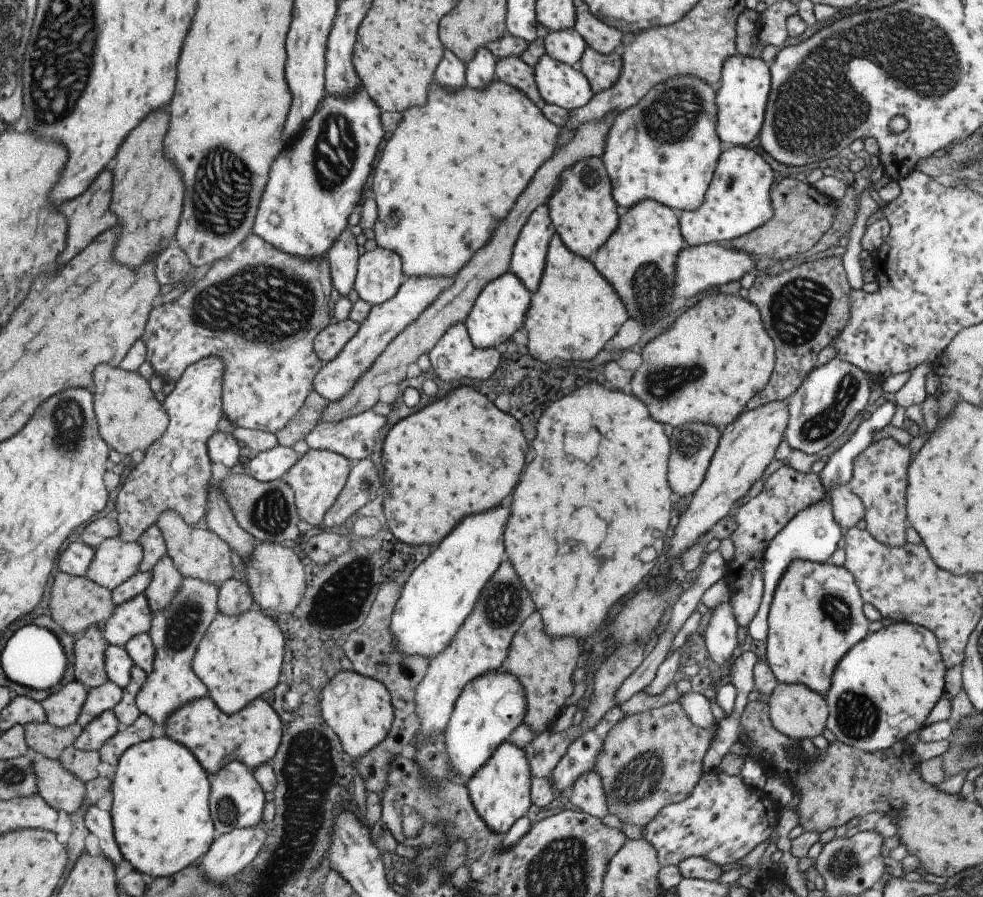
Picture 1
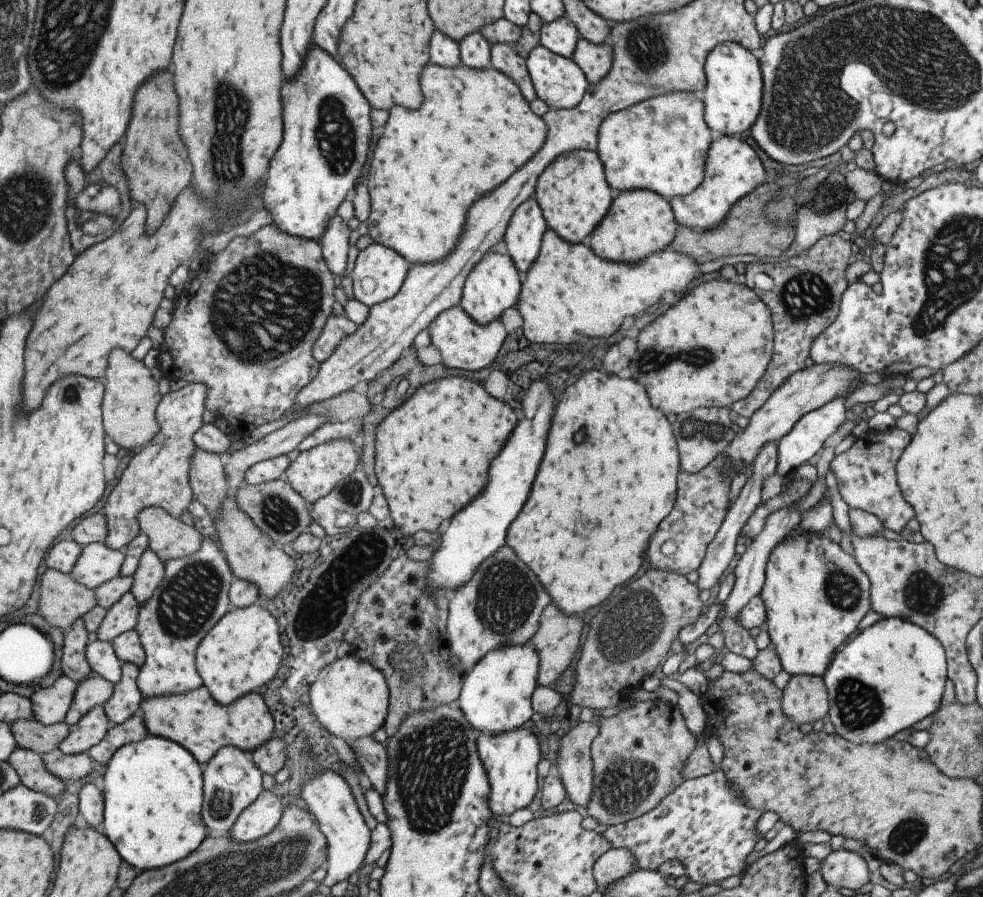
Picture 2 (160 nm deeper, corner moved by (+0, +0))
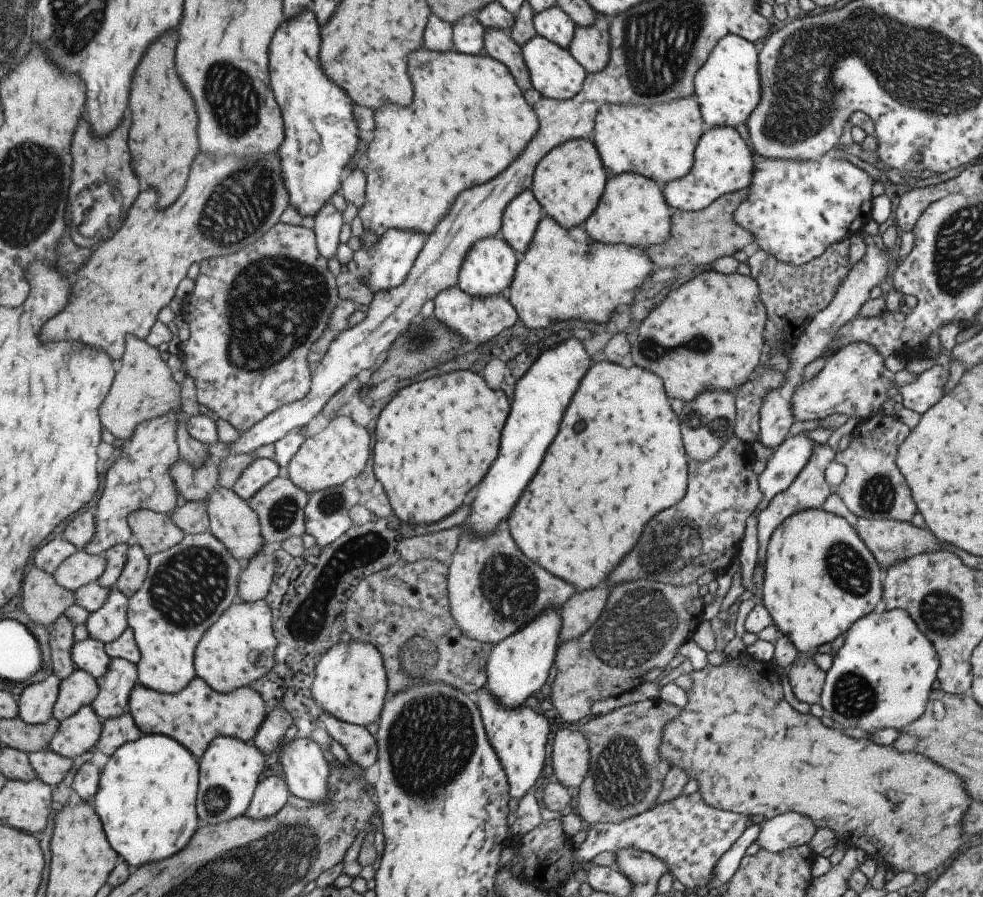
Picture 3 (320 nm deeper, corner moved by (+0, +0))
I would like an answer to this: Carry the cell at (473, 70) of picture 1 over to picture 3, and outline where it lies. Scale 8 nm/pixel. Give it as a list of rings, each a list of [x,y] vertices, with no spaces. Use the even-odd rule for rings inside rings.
[[[467,13],[458,18],[452,26],[452,48],[468,55],[483,54],[484,26],[475,18],[475,14]]]

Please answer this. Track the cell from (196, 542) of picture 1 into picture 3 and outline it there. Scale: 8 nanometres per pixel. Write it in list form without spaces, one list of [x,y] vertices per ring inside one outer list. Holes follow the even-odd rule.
[[[149,509],[130,512],[126,521],[131,539],[139,545],[146,557],[172,547],[185,536],[169,515]]]

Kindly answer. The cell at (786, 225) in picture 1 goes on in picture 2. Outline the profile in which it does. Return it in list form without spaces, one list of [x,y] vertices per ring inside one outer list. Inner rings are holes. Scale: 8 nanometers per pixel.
[[[763,182],[755,187],[739,202],[735,202],[724,223],[718,227],[696,231],[677,224],[676,233],[669,248],[697,262],[715,260],[715,258],[723,258],[724,256],[739,256],[739,254],[777,257],[791,244],[795,230],[795,225],[792,223],[787,227],[779,224],[773,225],[762,214],[764,206],[780,191],[778,186],[779,184],[775,184],[775,182]]]

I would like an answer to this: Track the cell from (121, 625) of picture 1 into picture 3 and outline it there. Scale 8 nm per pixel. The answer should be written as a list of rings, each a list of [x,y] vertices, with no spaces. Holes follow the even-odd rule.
[[[115,586],[108,590],[103,604],[90,612],[84,621],[88,638],[102,643],[115,640],[127,628],[126,606],[128,598]]]

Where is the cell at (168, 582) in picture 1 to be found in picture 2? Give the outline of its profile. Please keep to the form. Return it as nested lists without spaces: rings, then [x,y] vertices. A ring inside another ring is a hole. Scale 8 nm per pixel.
[[[152,550],[143,551],[138,560],[138,566],[132,574],[132,585],[128,590],[138,604],[143,604],[153,594],[163,574],[163,562],[155,556]]]

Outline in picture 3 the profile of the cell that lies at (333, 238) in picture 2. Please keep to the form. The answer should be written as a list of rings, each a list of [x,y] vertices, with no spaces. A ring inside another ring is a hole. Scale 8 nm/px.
[[[327,201],[311,218],[311,230],[314,234],[319,254],[327,261],[335,255],[335,248],[339,244],[339,228],[342,224],[342,214]]]

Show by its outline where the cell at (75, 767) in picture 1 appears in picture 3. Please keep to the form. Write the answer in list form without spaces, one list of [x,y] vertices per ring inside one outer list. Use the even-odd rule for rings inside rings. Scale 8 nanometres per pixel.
[[[48,748],[28,753],[28,761],[35,777],[50,787],[56,785],[72,765],[72,759],[54,753]]]

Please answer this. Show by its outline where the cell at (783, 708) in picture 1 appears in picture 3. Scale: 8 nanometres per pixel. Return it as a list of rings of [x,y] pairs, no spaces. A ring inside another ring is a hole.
[[[810,654],[796,658],[786,676],[797,700],[805,704],[818,703],[825,673],[811,661]]]

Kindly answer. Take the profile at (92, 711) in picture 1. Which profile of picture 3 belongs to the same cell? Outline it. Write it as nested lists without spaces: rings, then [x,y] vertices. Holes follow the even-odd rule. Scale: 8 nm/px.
[[[76,669],[67,678],[60,679],[52,717],[61,722],[80,706],[91,704],[97,693],[96,680],[84,670]]]

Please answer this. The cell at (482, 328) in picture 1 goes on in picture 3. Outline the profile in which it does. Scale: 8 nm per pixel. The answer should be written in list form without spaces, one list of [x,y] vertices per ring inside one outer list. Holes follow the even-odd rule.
[[[499,235],[479,239],[466,252],[458,270],[456,286],[472,297],[486,297],[505,293],[518,261],[517,253]]]

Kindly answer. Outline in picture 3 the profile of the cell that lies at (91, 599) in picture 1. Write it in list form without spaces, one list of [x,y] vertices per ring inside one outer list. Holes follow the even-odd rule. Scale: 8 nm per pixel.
[[[31,568],[23,582],[23,608],[31,622],[51,625],[62,612],[75,603],[72,591],[55,582],[51,574]]]

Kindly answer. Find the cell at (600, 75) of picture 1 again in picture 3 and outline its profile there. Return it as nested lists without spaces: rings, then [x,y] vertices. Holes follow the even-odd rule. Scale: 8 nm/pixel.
[[[595,13],[593,22],[586,27],[577,25],[568,44],[569,54],[585,70],[586,74],[598,73],[607,64],[608,26],[605,15]]]

